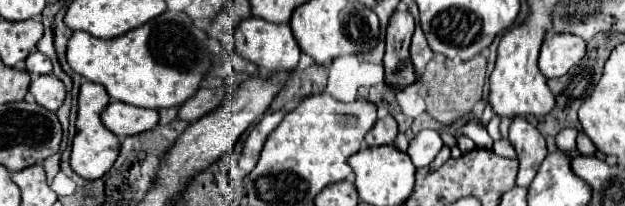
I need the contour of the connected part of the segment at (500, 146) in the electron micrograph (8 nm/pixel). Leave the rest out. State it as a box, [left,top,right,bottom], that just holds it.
[493,140,517,158]

